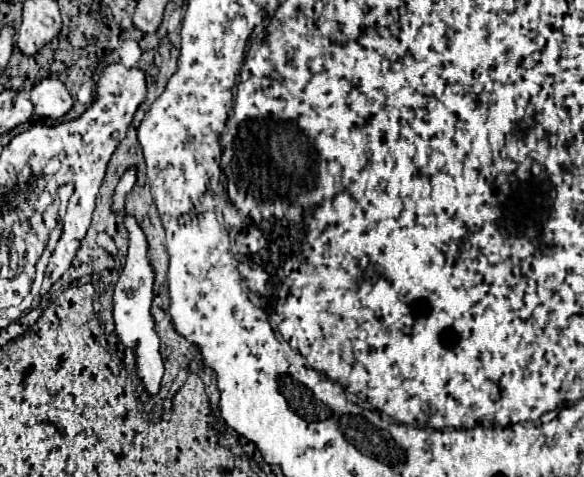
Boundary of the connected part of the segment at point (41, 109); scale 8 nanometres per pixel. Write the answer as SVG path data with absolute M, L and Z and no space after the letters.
M45 77L31 87L31 103L37 115L57 119L71 109L73 99L67 87L57 77Z

